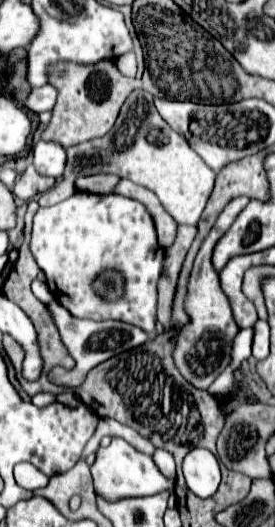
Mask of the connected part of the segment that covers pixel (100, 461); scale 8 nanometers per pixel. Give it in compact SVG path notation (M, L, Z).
M112 437L112 443L108 447L100 447L96 453L96 461L90 467L94 491L98 497L106 501L120 501L130 497L148 497L156 495L160 491L166 491L168 487L174 487L174 481L164 477L158 467L154 465L150 455L144 455L136 451L130 443L126 443L120 437Z

